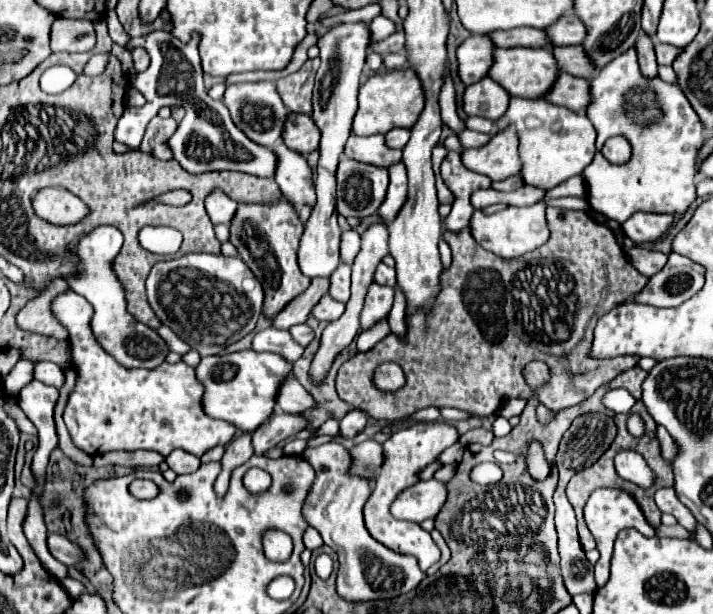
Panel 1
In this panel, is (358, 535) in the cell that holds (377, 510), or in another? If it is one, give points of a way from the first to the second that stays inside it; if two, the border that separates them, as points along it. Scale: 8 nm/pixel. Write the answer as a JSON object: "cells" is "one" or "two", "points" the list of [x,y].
{"cells":"two","points":[[374,485],[372,494],[363,508],[366,529],[368,529],[370,535],[376,541],[385,545],[388,549],[412,556]]}

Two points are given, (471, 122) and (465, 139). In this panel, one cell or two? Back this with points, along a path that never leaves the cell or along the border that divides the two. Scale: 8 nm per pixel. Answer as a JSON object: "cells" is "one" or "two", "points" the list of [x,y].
{"cells":"two","points":[[465,128],[480,133],[493,134]]}

